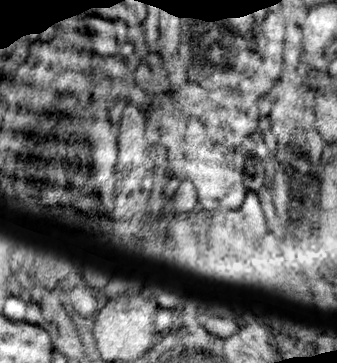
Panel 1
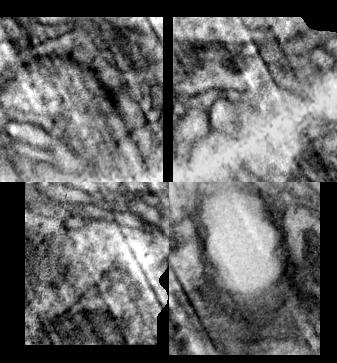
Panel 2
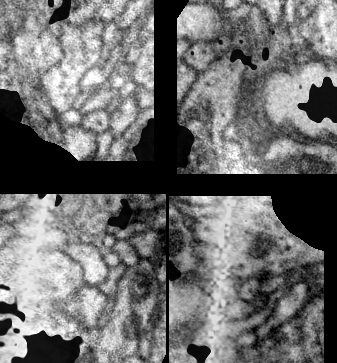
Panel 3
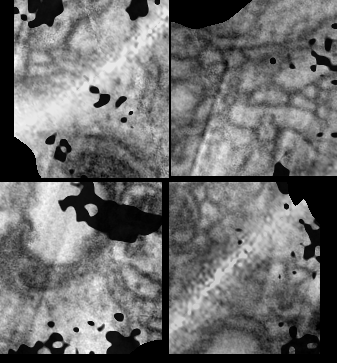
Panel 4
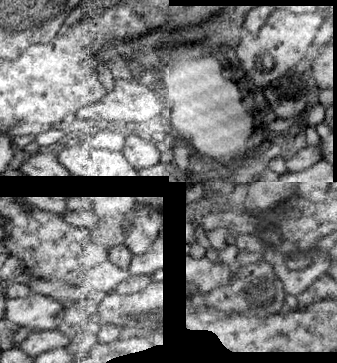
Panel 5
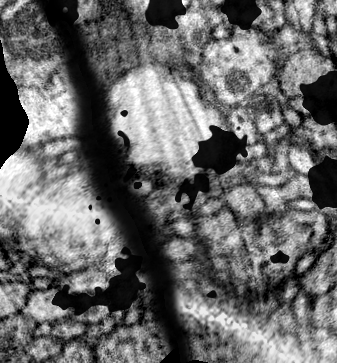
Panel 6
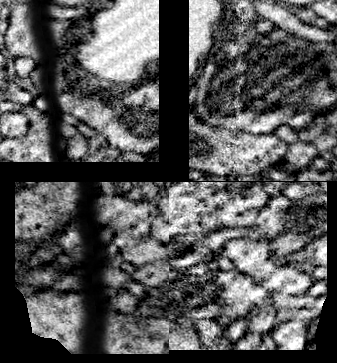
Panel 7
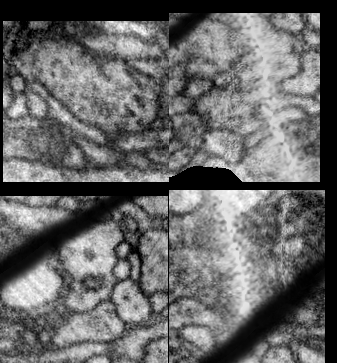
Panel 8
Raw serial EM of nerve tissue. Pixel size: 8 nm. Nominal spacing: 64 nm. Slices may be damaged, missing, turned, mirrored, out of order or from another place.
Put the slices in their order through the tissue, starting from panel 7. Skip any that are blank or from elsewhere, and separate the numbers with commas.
7, 1, 8, 3, 2, 6, 5, 4

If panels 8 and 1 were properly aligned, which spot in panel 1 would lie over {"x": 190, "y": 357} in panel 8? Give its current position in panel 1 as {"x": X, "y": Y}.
{"x": 142, "y": 69}

